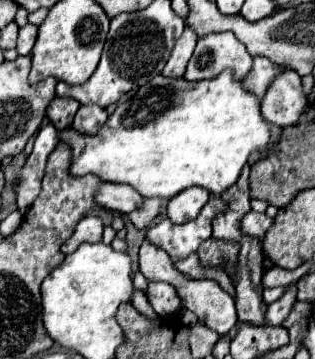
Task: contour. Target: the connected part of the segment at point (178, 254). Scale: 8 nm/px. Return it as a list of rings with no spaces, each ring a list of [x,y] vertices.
[[[211,195],[207,207],[203,207],[197,219],[193,219],[191,223],[183,223],[183,225],[175,225],[169,219],[163,219],[161,223],[153,225],[147,231],[147,241],[167,251],[175,265],[177,261],[187,259],[189,255],[197,253],[199,245],[211,237],[213,219],[225,213],[227,209],[229,205],[219,195]]]

